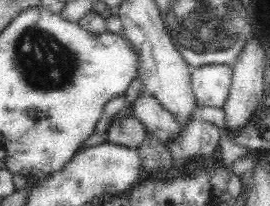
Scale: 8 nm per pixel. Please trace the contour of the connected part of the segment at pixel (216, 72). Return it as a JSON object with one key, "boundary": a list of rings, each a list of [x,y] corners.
{"boundary":[[[210,64],[191,69],[194,98],[202,106],[223,107],[230,92],[232,71],[229,65]]]}

